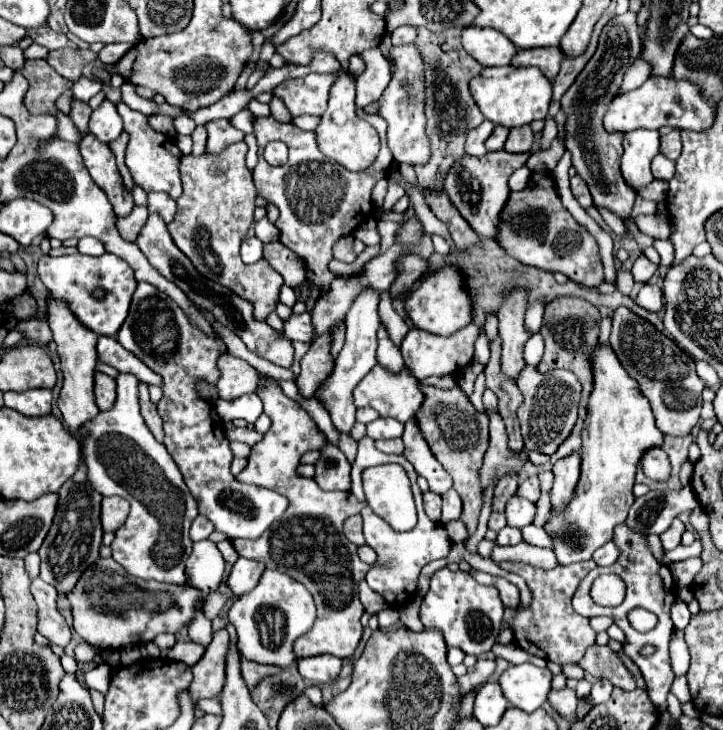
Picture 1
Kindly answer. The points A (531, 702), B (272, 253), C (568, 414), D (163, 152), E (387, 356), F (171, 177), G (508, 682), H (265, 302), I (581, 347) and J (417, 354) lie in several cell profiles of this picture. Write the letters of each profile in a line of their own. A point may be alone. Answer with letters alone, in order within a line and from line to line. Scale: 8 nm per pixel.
A G
B
C
D F
E
H
I
J

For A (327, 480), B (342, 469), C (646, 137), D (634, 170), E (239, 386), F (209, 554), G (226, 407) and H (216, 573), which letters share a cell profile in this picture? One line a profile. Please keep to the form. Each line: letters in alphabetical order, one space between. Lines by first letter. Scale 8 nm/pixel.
A B
C D
E
F H
G

